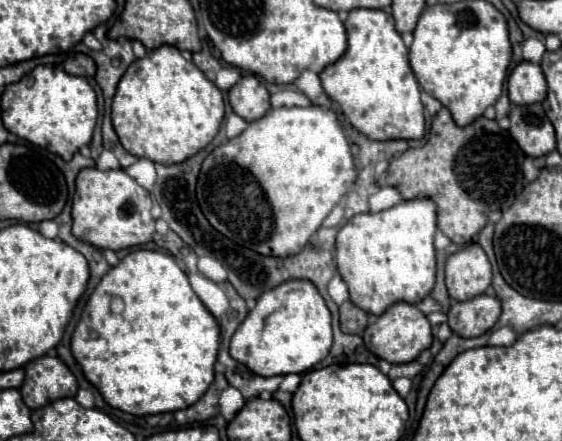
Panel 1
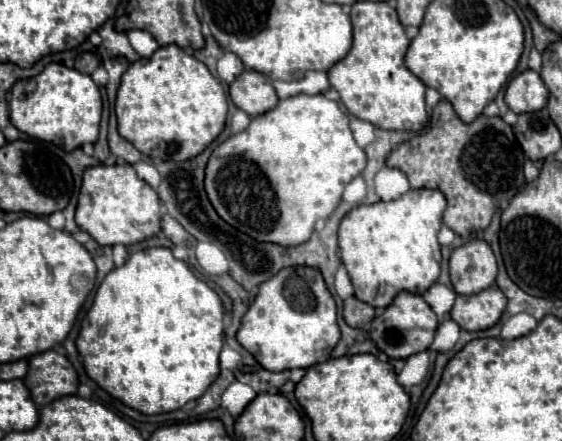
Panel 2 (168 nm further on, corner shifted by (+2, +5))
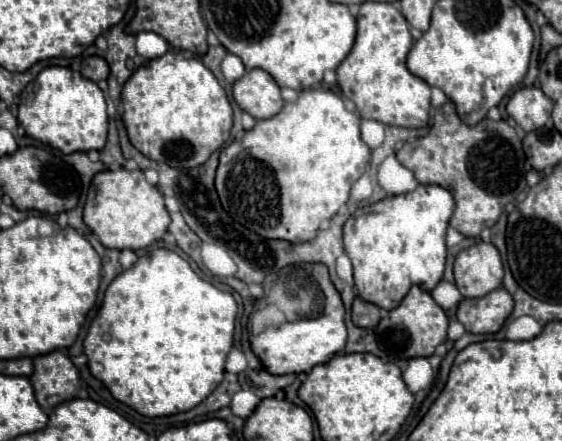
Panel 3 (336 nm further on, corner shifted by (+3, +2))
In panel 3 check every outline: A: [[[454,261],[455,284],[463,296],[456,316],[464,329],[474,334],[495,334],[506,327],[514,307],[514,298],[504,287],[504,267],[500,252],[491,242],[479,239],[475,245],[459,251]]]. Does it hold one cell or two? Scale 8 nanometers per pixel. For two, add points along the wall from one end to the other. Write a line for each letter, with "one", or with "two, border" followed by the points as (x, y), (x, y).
A: two, border (501, 286), (490, 290), (482, 296), (463, 298)

